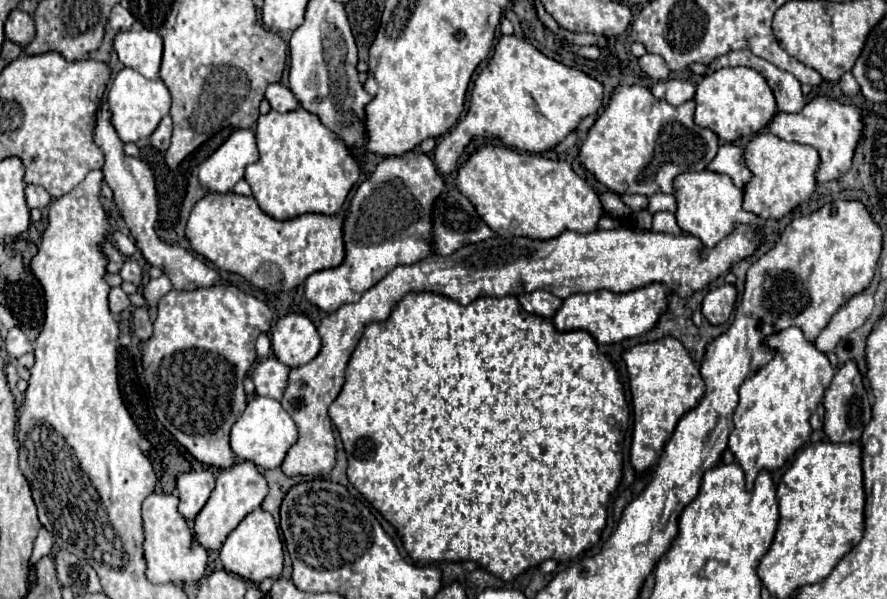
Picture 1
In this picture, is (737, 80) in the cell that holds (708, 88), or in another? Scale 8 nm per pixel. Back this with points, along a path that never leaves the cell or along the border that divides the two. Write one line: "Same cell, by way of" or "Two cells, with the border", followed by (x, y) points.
Same cell, by way of (722, 81)

